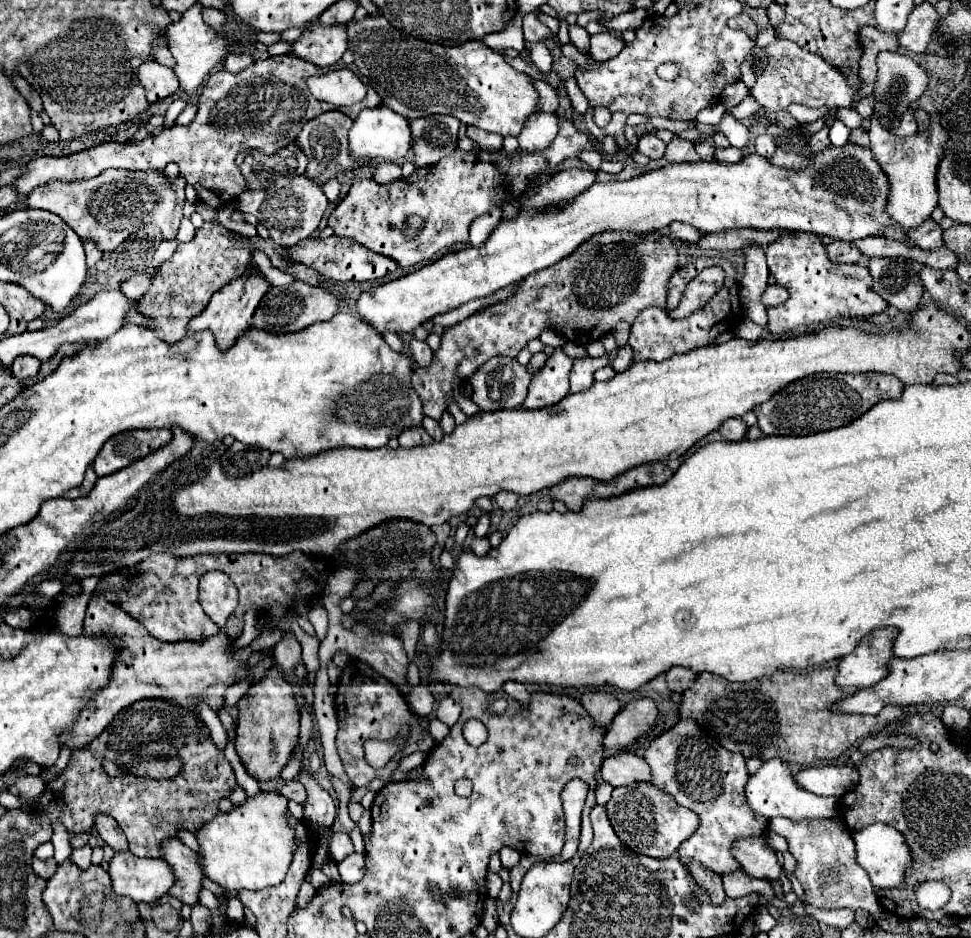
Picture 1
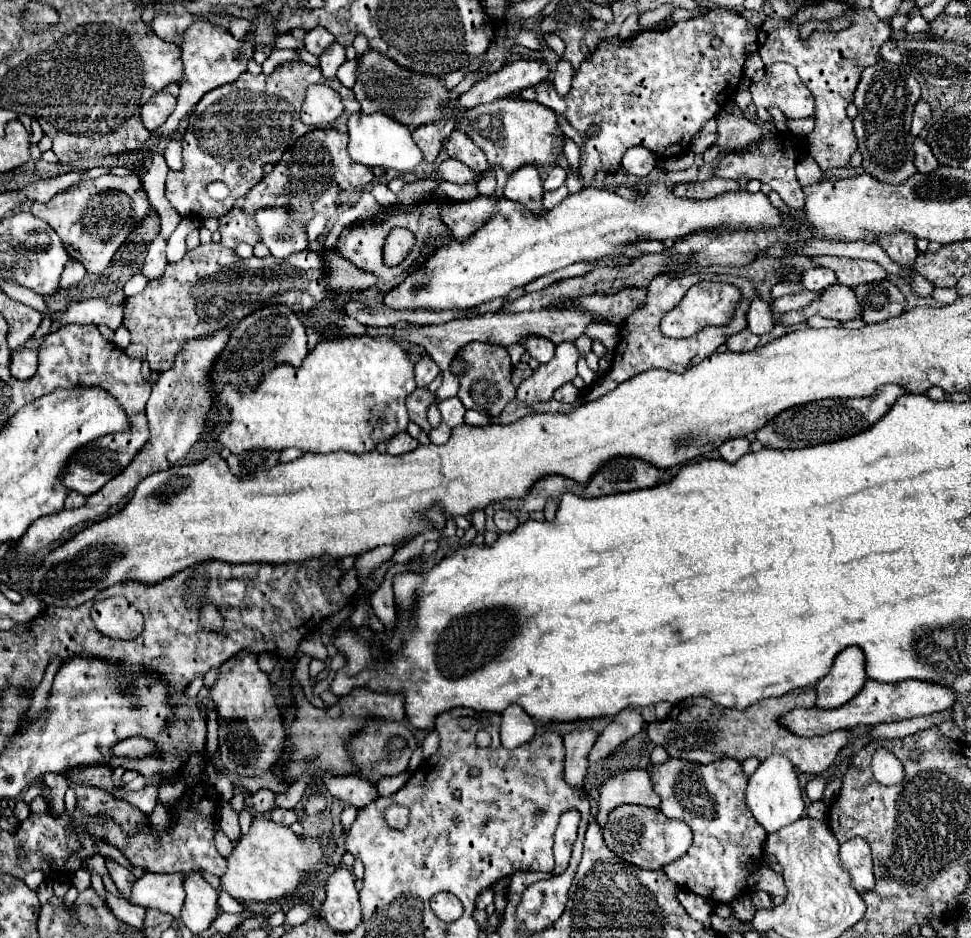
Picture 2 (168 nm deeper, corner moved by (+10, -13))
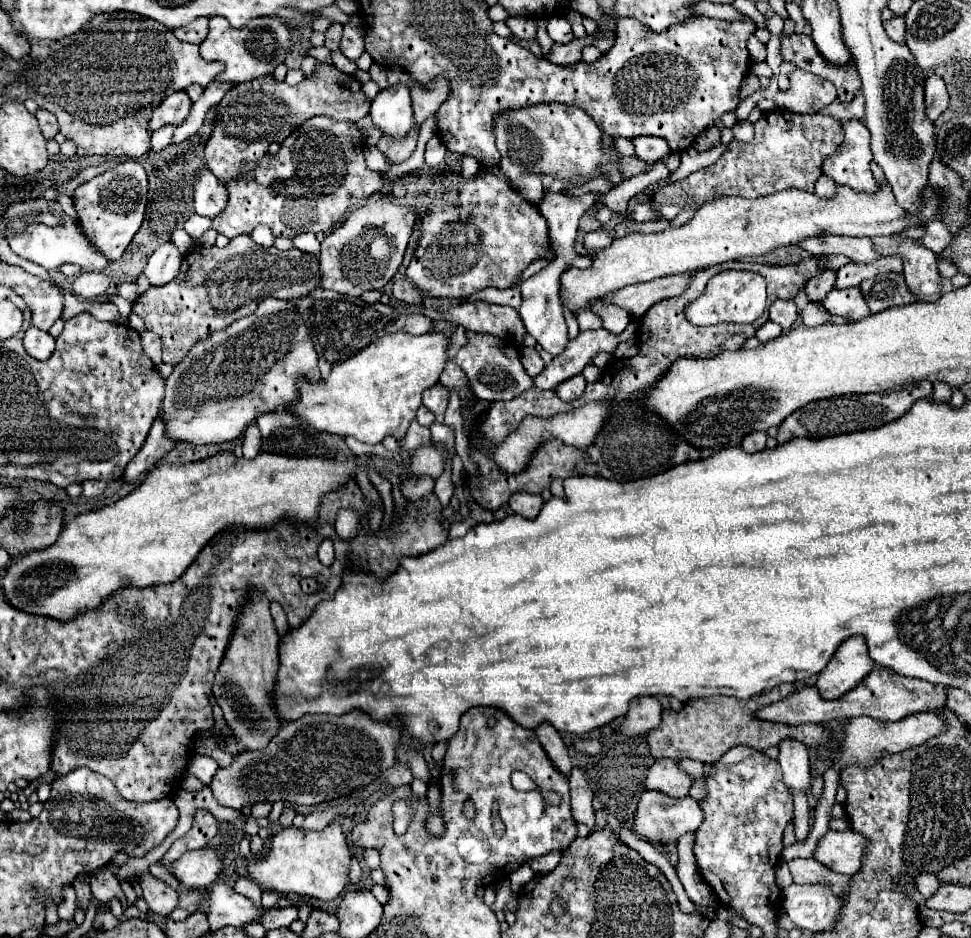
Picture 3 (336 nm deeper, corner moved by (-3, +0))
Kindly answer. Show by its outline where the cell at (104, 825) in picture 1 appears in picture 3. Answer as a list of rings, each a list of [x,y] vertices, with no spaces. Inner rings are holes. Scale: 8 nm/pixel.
[[[150,871],[138,875],[138,881],[140,881],[142,893],[144,893],[144,899],[146,899],[150,911],[156,911],[156,913],[168,917],[176,909],[178,893],[172,887],[168,887],[164,881],[156,879]]]

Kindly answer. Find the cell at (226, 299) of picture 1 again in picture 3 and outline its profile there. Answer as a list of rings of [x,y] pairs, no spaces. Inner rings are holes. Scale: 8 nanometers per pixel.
[[[162,415],[156,417],[150,435],[144,443],[144,447],[140,449],[140,453],[126,465],[126,471],[122,475],[122,481],[126,483],[134,483],[142,473],[150,471],[166,453],[170,453],[176,447],[176,441],[166,437],[166,421]]]

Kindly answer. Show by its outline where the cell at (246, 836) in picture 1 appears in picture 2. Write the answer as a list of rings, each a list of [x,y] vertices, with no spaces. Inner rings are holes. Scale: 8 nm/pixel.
[[[257,816],[247,836],[235,844],[233,854],[227,858],[227,872],[221,876],[221,890],[227,890],[235,900],[249,902],[275,902],[281,898],[299,896],[301,886],[309,880],[309,872],[317,870],[323,860],[321,838],[299,838],[291,828],[279,826],[265,816]]]

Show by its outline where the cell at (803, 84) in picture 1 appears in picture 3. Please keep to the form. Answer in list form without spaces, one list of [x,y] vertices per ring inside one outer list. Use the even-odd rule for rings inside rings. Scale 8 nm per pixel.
[[[794,69],[790,75],[790,89],[778,91],[774,101],[780,109],[794,113],[816,113],[836,99],[836,89],[830,81],[808,73],[804,69]]]

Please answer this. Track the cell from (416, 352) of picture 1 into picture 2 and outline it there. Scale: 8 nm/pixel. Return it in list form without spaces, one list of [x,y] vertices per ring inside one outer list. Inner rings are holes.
[[[423,356],[423,360],[415,364],[415,380],[417,380],[417,386],[419,388],[427,388],[439,376],[439,372],[441,372],[439,366],[429,356]]]

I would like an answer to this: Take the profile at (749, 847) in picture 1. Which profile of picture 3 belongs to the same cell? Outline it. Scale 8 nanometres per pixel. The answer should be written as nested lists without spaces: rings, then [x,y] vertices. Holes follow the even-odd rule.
[[[795,858],[787,862],[794,883],[822,883],[836,889],[836,893],[844,893],[848,889],[848,875],[836,873],[826,865],[818,863],[814,858]]]

